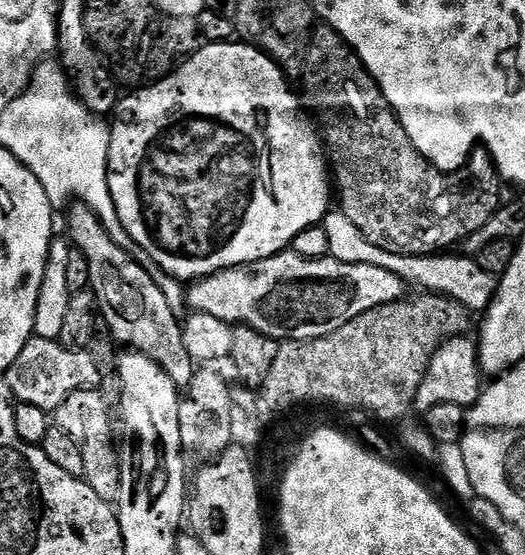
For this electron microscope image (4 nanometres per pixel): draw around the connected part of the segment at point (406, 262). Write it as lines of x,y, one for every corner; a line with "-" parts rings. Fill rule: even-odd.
334,209
327,214
324,226
328,233
330,246
329,258
339,259
345,263
363,263
376,265
380,269
388,269
388,273
396,273
408,285
414,283
426,293
437,293
455,299
464,305
471,313
485,313
498,291
498,279
492,273
484,273
480,269
477,258
465,253
399,253
395,250
386,251
380,245
368,241
352,221
340,209

